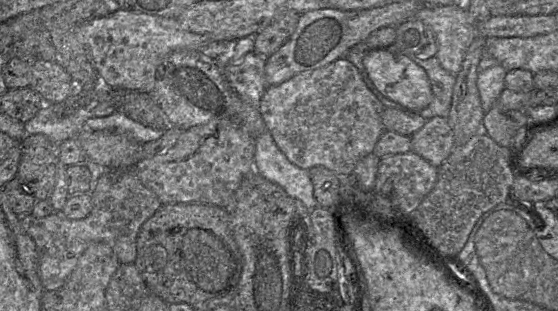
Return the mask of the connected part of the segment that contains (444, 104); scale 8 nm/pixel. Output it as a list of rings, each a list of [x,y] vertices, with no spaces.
[[[410,56],[415,63],[422,67],[429,78],[433,99],[420,115],[427,121],[433,117],[448,118],[452,101],[455,75],[445,70],[434,56],[429,59],[418,59]]]

